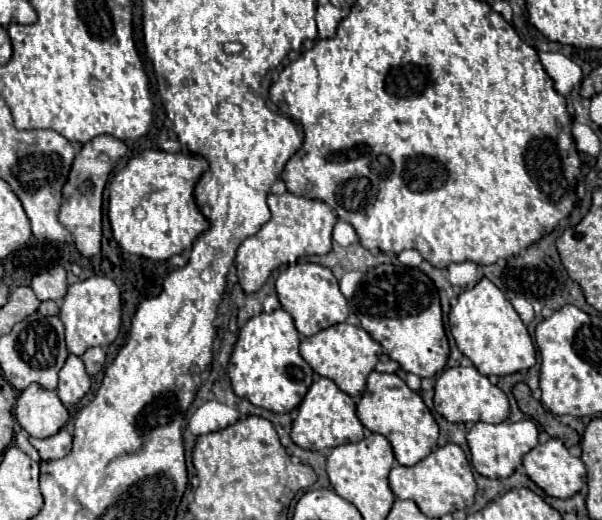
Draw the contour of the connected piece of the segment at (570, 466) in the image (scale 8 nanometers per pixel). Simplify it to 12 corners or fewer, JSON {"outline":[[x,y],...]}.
{"outline":[[558,438],[524,456],[528,478],[548,496],[570,498],[586,468]]}

